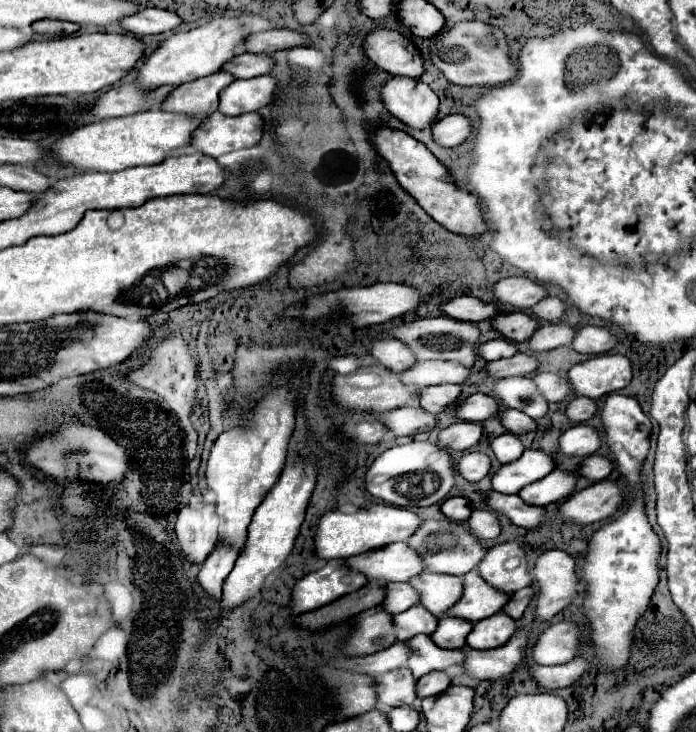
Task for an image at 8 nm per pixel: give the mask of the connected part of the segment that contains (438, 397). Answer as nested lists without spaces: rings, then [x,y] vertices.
[[[440,384],[440,386],[428,386],[420,396],[420,408],[438,414],[450,406],[454,406],[460,400],[462,386],[460,384]]]

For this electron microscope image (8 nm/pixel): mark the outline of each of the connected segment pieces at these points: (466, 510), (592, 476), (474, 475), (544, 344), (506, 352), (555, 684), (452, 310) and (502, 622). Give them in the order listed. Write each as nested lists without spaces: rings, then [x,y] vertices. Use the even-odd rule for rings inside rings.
[[[456,496],[456,498],[448,498],[448,500],[442,504],[442,512],[444,512],[450,520],[464,522],[464,520],[470,518],[470,514],[472,514],[472,506],[470,506],[468,498],[464,498],[464,496]]]
[[[592,454],[588,456],[584,462],[582,462],[582,468],[580,468],[580,474],[586,476],[588,480],[592,482],[598,482],[598,480],[604,480],[610,476],[610,472],[614,470],[612,462],[600,454]]]
[[[470,452],[470,454],[462,456],[460,462],[456,464],[458,474],[470,482],[478,482],[478,480],[486,478],[490,474],[490,468],[492,468],[492,462],[482,452]]]
[[[544,324],[540,330],[534,332],[528,344],[534,352],[542,352],[542,350],[552,350],[558,346],[572,344],[574,336],[576,336],[576,328],[568,324]]]
[[[498,338],[498,340],[490,340],[486,344],[480,344],[480,356],[488,362],[500,360],[500,358],[510,358],[514,354],[518,354],[518,348],[514,342],[506,340],[506,338]]]
[[[578,656],[566,664],[560,664],[560,666],[538,666],[538,664],[534,664],[530,668],[530,674],[540,686],[544,686],[548,690],[556,690],[556,688],[566,688],[566,686],[576,684],[588,670],[590,670],[588,660]]]
[[[474,296],[454,298],[448,304],[444,304],[442,310],[450,318],[466,320],[466,322],[482,322],[482,320],[492,320],[494,316],[498,316],[498,308],[494,302],[484,302]]]
[[[498,612],[490,618],[476,622],[472,632],[468,634],[466,644],[474,650],[490,650],[500,644],[506,644],[512,632],[516,632],[514,620],[506,612]]]

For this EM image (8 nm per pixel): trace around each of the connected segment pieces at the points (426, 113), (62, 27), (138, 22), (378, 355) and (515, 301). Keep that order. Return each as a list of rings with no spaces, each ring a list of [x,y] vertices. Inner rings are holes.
[[[394,76],[382,86],[382,100],[390,114],[414,130],[430,128],[438,116],[438,96],[422,80]]]
[[[38,20],[32,24],[32,30],[36,34],[48,34],[48,36],[68,36],[78,32],[80,26],[72,22],[60,22],[60,20]]]
[[[144,8],[136,16],[128,16],[120,22],[120,26],[134,34],[134,36],[148,36],[148,34],[160,34],[174,30],[182,24],[182,18],[170,10],[160,8]]]
[[[394,338],[374,342],[370,348],[370,356],[376,358],[386,368],[390,368],[392,372],[406,372],[418,362],[414,352],[404,342],[394,340]]]
[[[510,276],[510,278],[500,280],[494,286],[496,302],[510,304],[516,310],[518,308],[532,308],[540,300],[544,300],[546,296],[548,296],[548,290],[542,284],[538,284],[526,276]]]

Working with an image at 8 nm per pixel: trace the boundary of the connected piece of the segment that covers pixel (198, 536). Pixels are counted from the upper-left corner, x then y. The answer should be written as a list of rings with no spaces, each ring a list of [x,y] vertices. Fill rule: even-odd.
[[[184,506],[177,513],[176,536],[186,558],[194,564],[202,564],[218,542],[216,506]]]

